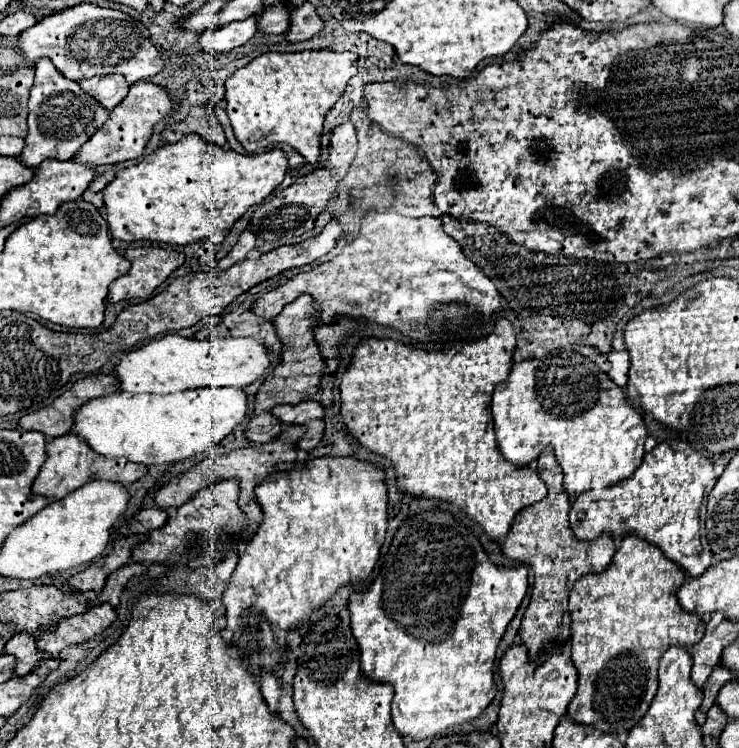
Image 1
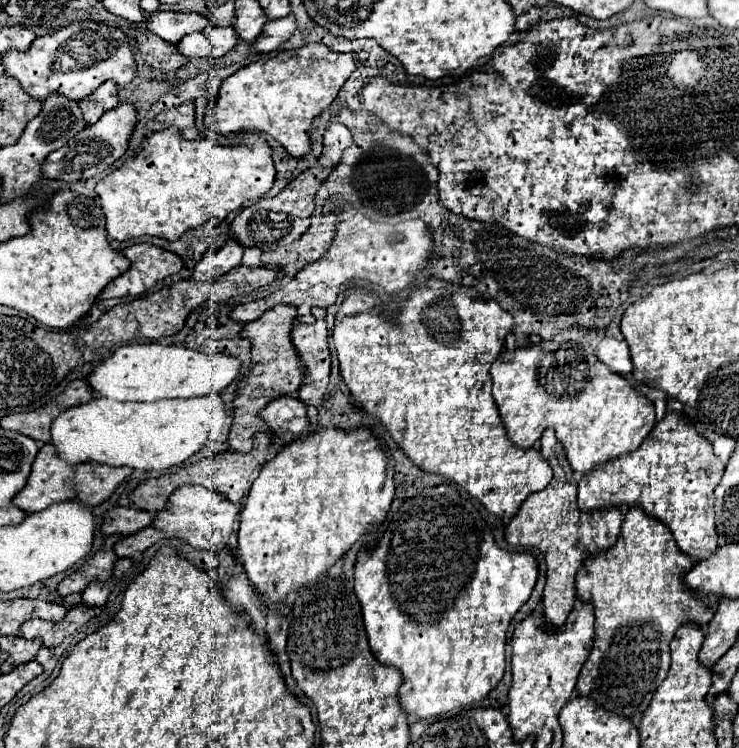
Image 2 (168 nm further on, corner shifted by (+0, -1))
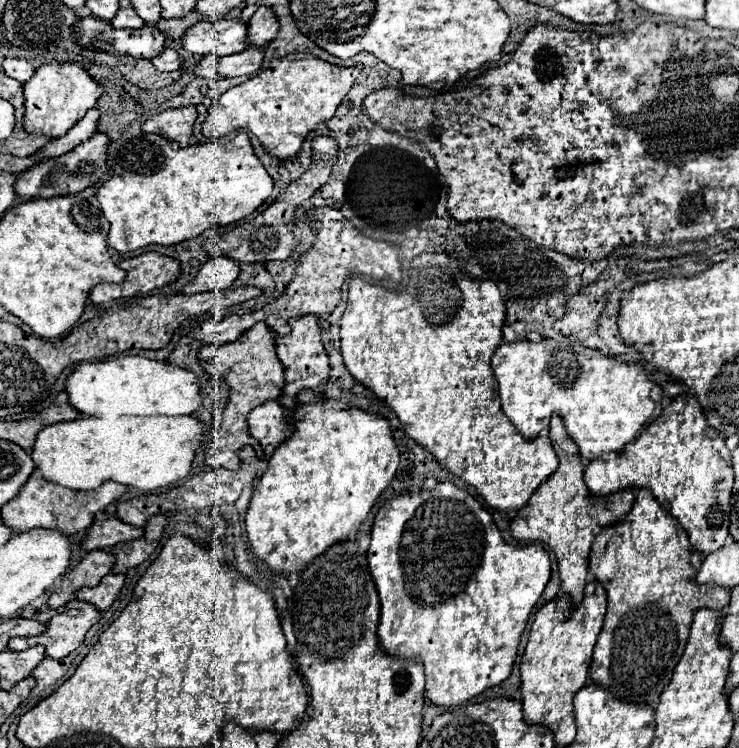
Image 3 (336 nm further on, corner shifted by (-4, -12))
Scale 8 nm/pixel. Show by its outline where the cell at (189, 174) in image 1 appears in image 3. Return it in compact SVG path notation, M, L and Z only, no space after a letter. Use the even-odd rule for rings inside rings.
M144 134L128 142L126 158L140 160L144 164L144 170L138 168L126 174L114 174L96 192L96 198L100 200L100 206L102 206L102 214L110 222L108 246L122 254L130 250L138 250L148 244L174 246L182 240L188 240L206 232L208 228L216 224L228 226L228 224L240 222L248 218L250 214L254 214L270 198L274 190L274 180L266 172L258 156L254 154L254 148L246 134L238 134L232 140L232 150L226 150L220 142L176 148L174 142L158 134Z

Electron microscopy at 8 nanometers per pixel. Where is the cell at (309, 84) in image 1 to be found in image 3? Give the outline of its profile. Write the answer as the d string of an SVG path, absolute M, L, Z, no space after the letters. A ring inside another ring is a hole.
M310 52L272 60L270 68L220 96L220 100L208 110L204 136L218 140L228 134L252 132L272 156L296 158L306 136L320 122L328 122L334 116L338 104L344 100L358 74L360 64L344 68L328 64Z

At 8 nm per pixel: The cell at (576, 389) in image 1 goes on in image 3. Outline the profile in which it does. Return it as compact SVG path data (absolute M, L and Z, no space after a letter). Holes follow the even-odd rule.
M516 340L502 342L492 356L492 370L498 380L498 396L504 414L518 428L524 438L536 438L550 424L550 416L556 412L562 416L564 428L568 436L576 442L582 462L590 464L592 460L618 452L624 444L630 444L640 436L656 416L662 412L662 388L648 378L648 370L644 366L628 366L618 358L604 356L596 350L588 350L582 346L564 348L554 340Z

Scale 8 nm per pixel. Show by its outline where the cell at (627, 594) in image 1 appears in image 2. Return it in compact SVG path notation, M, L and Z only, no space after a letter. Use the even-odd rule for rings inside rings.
M630 507L620 535L616 543L600 553L592 553L586 557L576 575L576 593L582 601L590 601L594 605L596 615L596 631L592 651L582 667L578 677L578 695L588 695L598 705L612 713L620 713L624 717L640 719L644 709L648 707L654 691L660 687L670 669L670 643L676 635L676 629L682 623L698 623L708 625L708 621L716 613L718 597L716 595L696 595L690 587L686 587L686 573L694 567L694 561L682 553L672 537L672 531L658 521L656 517L644 513L640 507Z

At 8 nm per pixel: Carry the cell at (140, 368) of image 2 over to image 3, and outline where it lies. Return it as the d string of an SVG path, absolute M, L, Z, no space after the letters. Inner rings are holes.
M120 354L104 362L82 362L66 380L70 404L82 414L138 414L138 416L184 416L194 414L202 402L202 386L194 372L142 356Z

